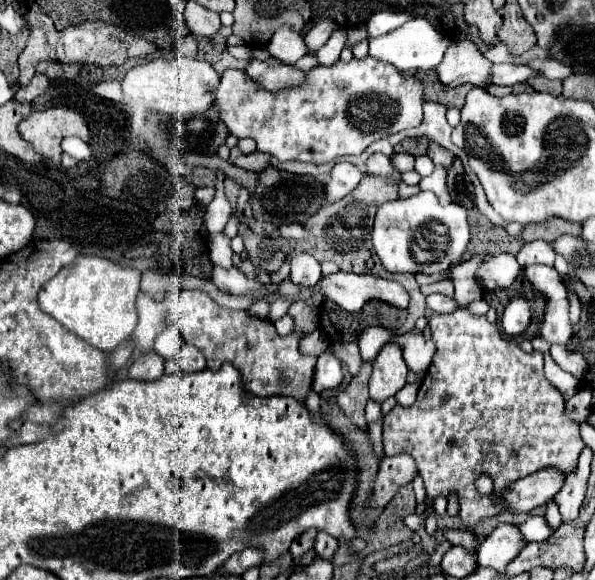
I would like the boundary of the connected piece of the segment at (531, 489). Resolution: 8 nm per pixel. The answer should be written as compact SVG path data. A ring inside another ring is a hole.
M557 469L537 471L521 481L515 481L503 491L503 501L507 503L507 511L511 513L529 513L535 507L547 505L547 501L561 489L565 475Z

